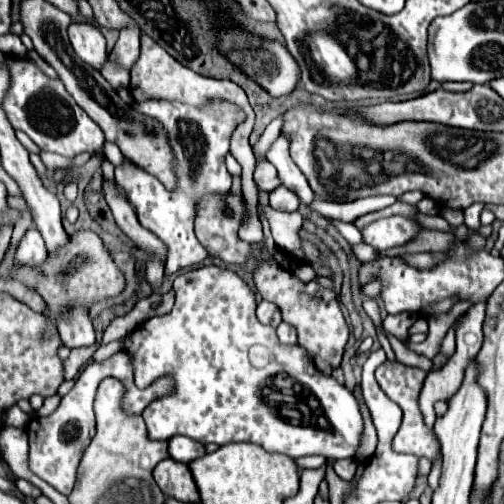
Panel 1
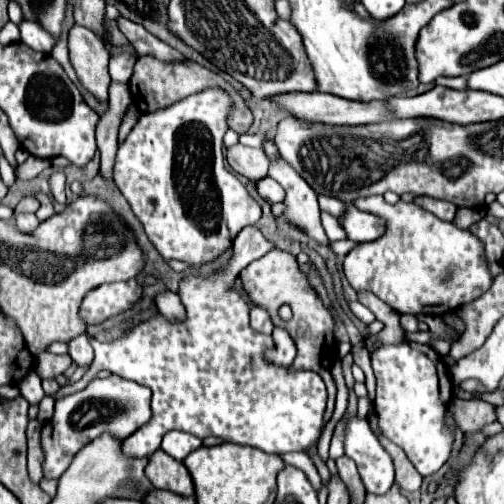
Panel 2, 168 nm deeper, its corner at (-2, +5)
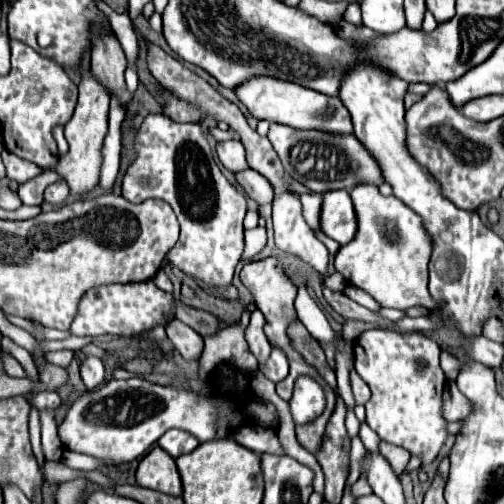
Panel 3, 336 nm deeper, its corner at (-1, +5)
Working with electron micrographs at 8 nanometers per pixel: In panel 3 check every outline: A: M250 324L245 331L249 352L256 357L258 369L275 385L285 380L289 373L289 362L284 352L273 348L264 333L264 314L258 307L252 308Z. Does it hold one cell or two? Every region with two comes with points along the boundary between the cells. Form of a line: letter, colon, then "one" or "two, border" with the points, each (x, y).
A: two, border (272, 347), (266, 362), (258, 368)

